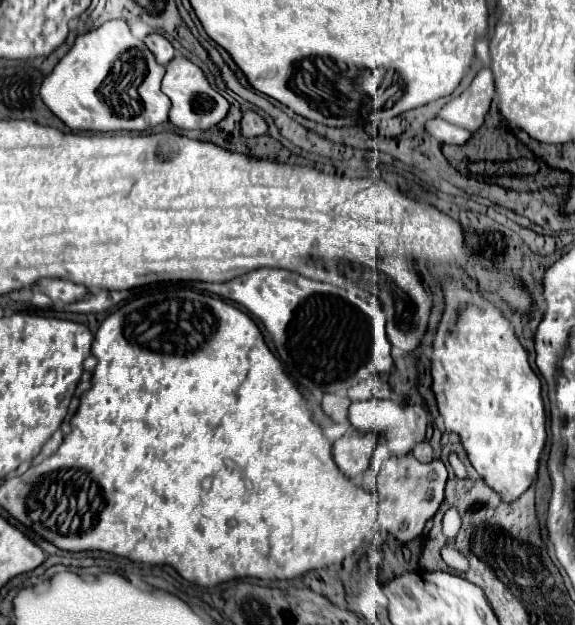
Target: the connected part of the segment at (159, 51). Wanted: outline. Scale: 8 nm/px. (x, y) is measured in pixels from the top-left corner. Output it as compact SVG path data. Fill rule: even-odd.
M149 34L149 36L145 38L145 46L151 48L151 52L155 54L155 60L157 60L161 66L165 66L165 64L175 56L175 48L173 48L171 42L169 42L165 36L161 36L161 34Z

